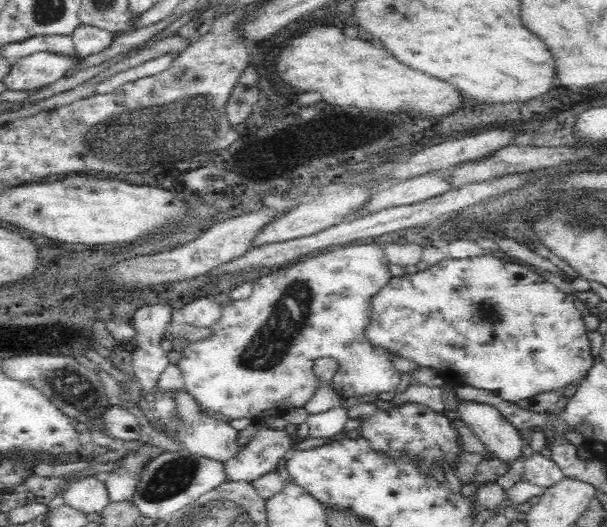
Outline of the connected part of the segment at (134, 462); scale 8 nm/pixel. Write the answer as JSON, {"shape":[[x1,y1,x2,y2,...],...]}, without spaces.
{"shape":[[145,443,142,448,129,452,122,459,120,466,110,474,110,478,105,480,106,491,110,504,131,501,139,480,139,473,145,468,146,464,156,458,160,449,150,443]]}

